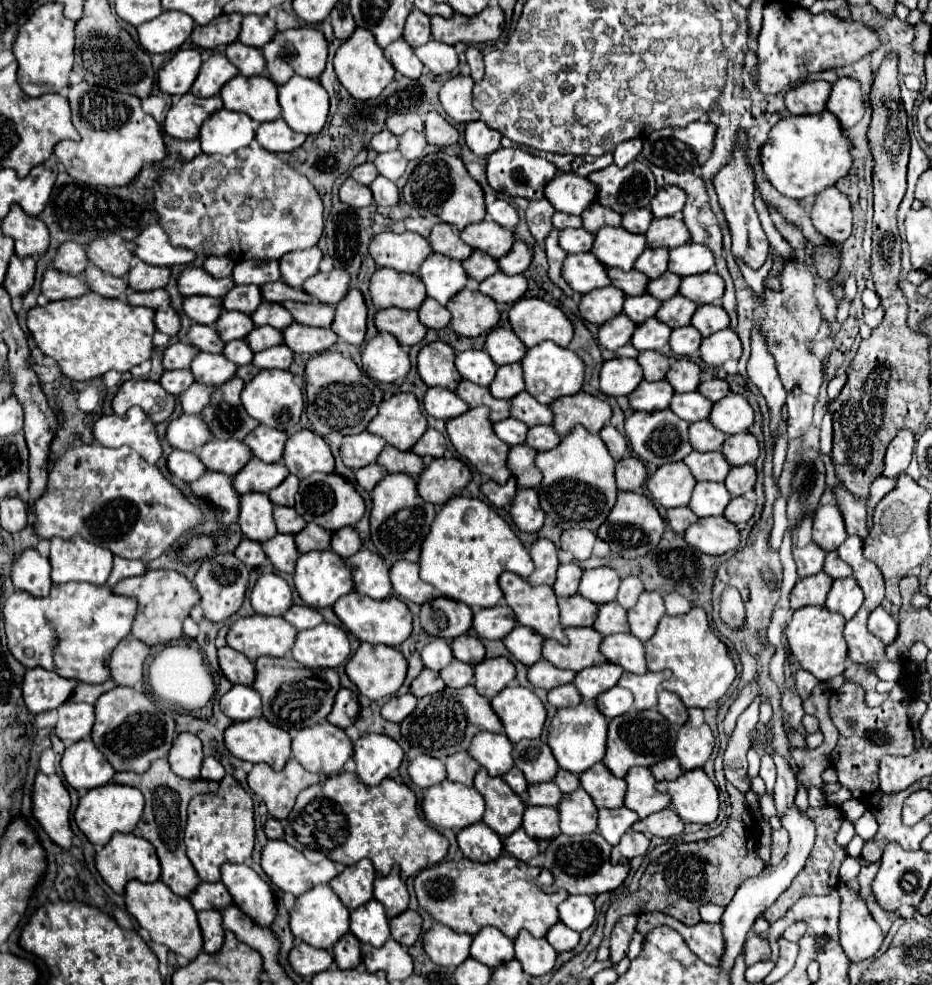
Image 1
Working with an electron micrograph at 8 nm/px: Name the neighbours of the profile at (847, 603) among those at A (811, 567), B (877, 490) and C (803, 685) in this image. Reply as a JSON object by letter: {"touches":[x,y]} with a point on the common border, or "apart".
{"A":"apart","B":"apart","C":"apart"}

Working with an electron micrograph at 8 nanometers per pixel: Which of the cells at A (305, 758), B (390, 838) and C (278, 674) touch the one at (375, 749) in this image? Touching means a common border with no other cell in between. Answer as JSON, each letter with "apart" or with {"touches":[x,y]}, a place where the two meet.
{"A":{"touches":[352,749]},"B":{"touches":[370,785]},"C":"apart"}

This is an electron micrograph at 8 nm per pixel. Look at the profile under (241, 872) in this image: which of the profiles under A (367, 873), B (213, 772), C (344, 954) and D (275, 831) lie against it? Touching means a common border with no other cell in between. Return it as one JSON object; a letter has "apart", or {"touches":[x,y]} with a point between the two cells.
{"A":"apart","B":"apart","C":"apart","D":"apart"}

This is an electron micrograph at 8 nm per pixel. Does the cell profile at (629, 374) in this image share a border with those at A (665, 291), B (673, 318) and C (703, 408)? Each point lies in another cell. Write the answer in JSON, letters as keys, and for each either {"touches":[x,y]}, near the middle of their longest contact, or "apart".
{"A":"apart","B":"apart","C":"apart"}

